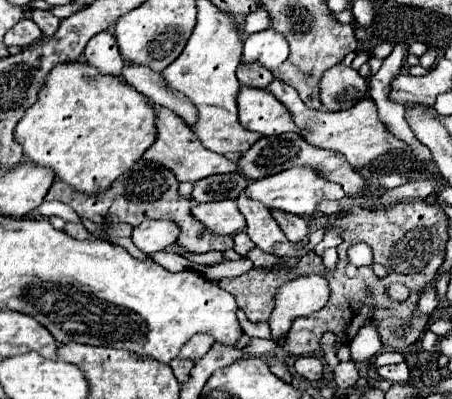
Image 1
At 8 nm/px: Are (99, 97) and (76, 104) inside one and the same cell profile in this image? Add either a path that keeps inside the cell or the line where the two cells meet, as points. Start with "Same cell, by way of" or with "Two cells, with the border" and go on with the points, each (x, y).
Same cell, by way of (90, 113)

